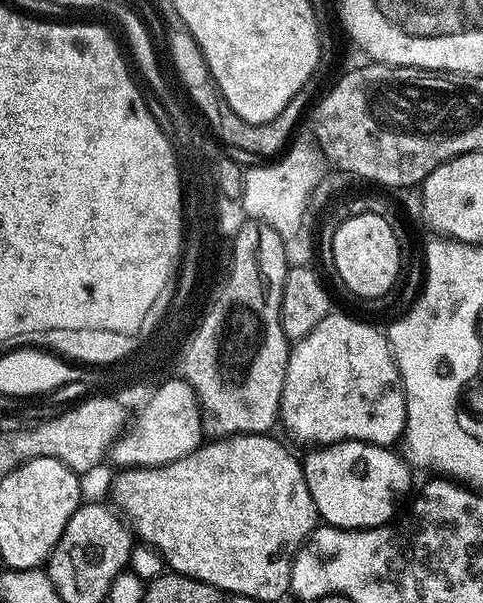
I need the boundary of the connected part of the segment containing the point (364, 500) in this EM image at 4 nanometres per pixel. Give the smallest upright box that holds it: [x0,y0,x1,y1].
[302,442,412,530]

